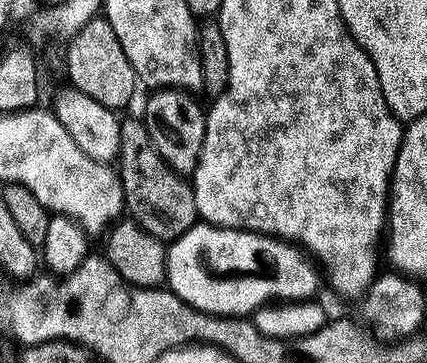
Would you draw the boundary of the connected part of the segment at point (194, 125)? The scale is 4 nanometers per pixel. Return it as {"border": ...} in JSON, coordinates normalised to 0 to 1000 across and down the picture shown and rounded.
{"border":[[[368,245],[351,262],[358,264],[340,284],[335,325],[344,344],[344,366],[354,366],[354,388],[372,433],[382,433],[382,444],[391,444],[391,455],[400,455],[410,477],[450,488],[466,466],[475,399],[485,388],[482,298],[478,292],[471,298],[459,259],[438,251]]]}

